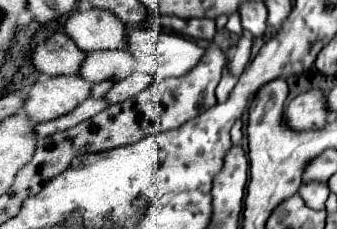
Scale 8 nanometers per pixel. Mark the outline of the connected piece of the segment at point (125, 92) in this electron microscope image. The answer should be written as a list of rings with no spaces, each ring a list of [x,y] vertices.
[[[133,73],[121,81],[117,81],[111,91],[107,93],[107,99],[111,99],[113,103],[121,103],[125,99],[135,97],[137,93],[141,93],[145,87],[149,87],[149,83],[153,81],[151,75],[143,75],[143,73]]]

